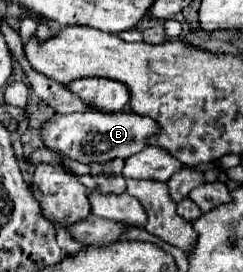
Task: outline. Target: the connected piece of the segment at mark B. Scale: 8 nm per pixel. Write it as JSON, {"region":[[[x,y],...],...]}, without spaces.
{"region":[[[81,112],[81,114],[53,114],[41,124],[41,140],[53,150],[61,152],[71,160],[93,164],[93,162],[109,162],[115,158],[127,160],[129,156],[141,152],[147,146],[151,134],[157,132],[157,124],[147,116],[137,116],[133,112]]]}

